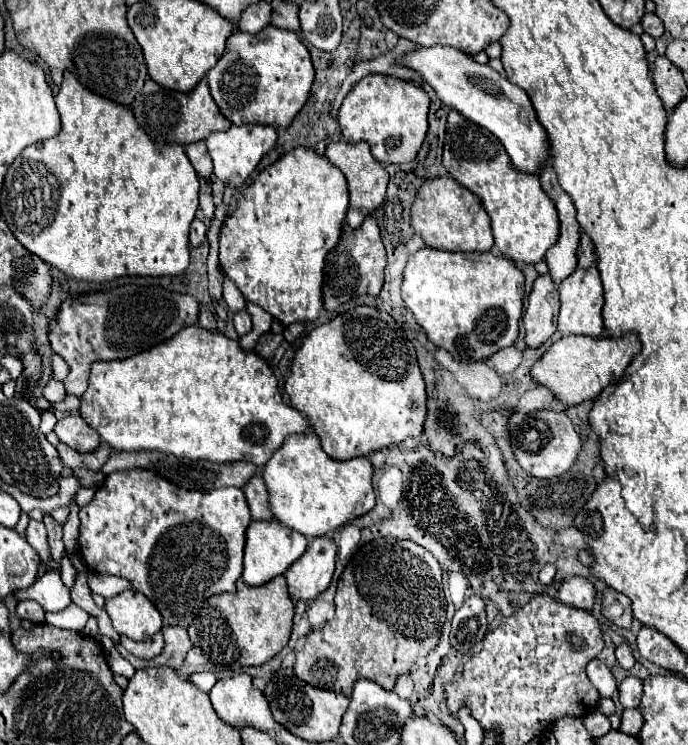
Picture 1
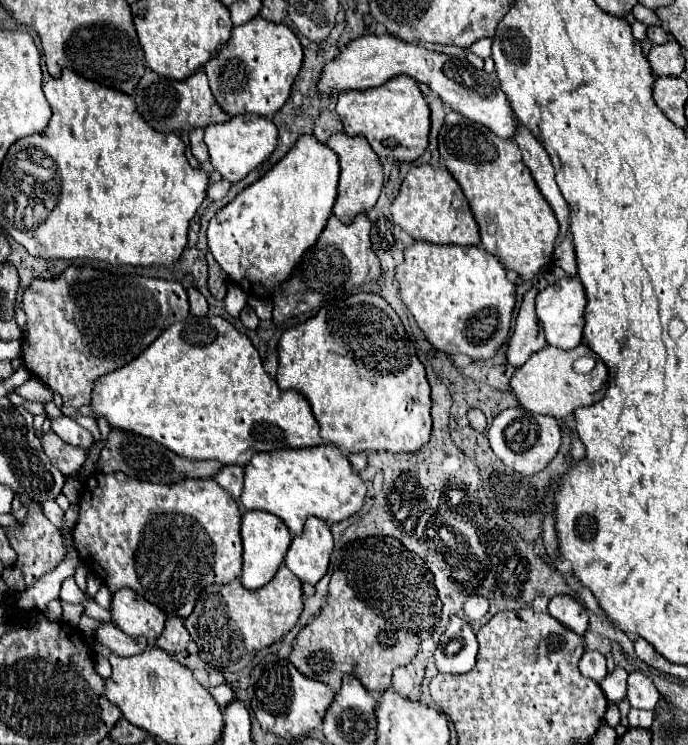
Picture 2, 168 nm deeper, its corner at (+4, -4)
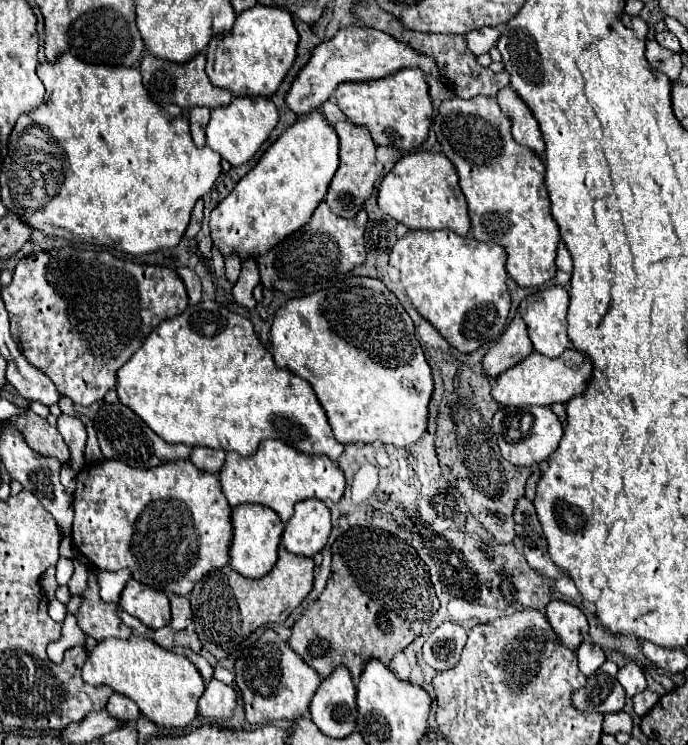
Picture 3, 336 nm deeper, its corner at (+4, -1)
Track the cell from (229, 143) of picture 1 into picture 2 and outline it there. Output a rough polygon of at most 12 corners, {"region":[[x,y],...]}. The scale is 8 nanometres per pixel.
{"region":[[256,113],[208,125],[214,169],[244,179],[276,149],[278,129]]}

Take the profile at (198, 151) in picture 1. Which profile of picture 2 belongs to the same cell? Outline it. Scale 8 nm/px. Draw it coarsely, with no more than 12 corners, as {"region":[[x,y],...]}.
{"region":[[202,127],[190,131],[190,151],[200,163],[208,161]]}

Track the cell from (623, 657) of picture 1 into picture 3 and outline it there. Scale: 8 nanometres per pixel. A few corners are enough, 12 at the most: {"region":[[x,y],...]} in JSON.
{"region":[[606,660],[574,696],[578,710],[624,708],[618,666]]}

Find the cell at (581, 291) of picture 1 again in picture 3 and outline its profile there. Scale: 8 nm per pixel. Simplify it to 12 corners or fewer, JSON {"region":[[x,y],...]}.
{"region":[[548,286],[520,302],[534,350],[568,348],[570,294]]}

